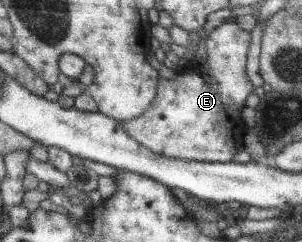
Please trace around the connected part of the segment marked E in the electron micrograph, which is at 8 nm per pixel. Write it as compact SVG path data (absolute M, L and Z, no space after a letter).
M233 20L215 27L206 40L208 68L200 68L193 62L191 71L180 70L176 79L161 77L153 106L144 115L124 121L123 127L133 139L165 157L210 163L234 161L236 152L243 149L244 131L248 128L242 119L242 109L246 107L248 95L254 93L254 82L249 78L247 68L252 42L252 30L241 29Z

